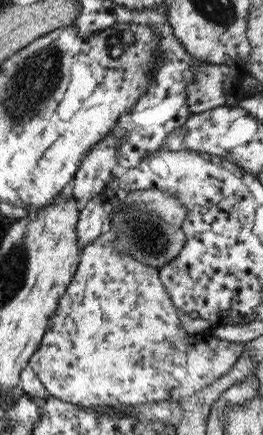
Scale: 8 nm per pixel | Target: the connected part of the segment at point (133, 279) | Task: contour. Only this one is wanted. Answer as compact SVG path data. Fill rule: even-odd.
M155 188L152 190L130 191L129 193L125 193L123 197L120 196L120 204L110 205L110 220L106 226L106 230L102 232L102 234L100 234L94 242L90 242L88 246L84 246L84 250L80 253L78 267L74 277L72 278L72 282L70 282L68 289L66 289L66 292L58 301L57 309L50 317L40 347L36 350L36 352L34 352L32 358L30 358L29 365L36 373L36 376L38 376L38 380L42 382L42 386L44 386L44 388L48 391L48 394L53 395L56 398L61 398L66 402L86 408L112 407L119 410L120 416L136 417L137 419L140 419L142 418L139 414L140 410L142 410L143 407L147 409L149 403L160 402L160 400L181 403L184 402L184 399L192 396L192 394L196 391L199 391L200 389L207 387L209 384L216 382L223 374L232 370L232 366L234 366L234 363L240 358L240 354L244 352L246 343L238 344L238 342L225 342L219 340L212 333L203 337L186 333L184 327L182 327L182 324L180 323L180 318L178 317L179 308L174 306L172 299L168 296L166 289L164 289L164 286L159 278L159 272L154 268L150 268L150 266L146 266L143 262L136 260L133 256L120 254L120 252L114 248L116 230L114 230L114 226L112 226L115 221L111 220L111 214L116 215L116 213L120 213L122 208L134 206L146 208L148 213L150 213L150 211L154 211L154 213L156 213L160 219L164 220L166 224L174 226L182 225L182 222L186 220L186 214L188 214L186 208L182 207L182 203L180 203L177 198L170 196L166 192L162 192L161 190L156 190Z

